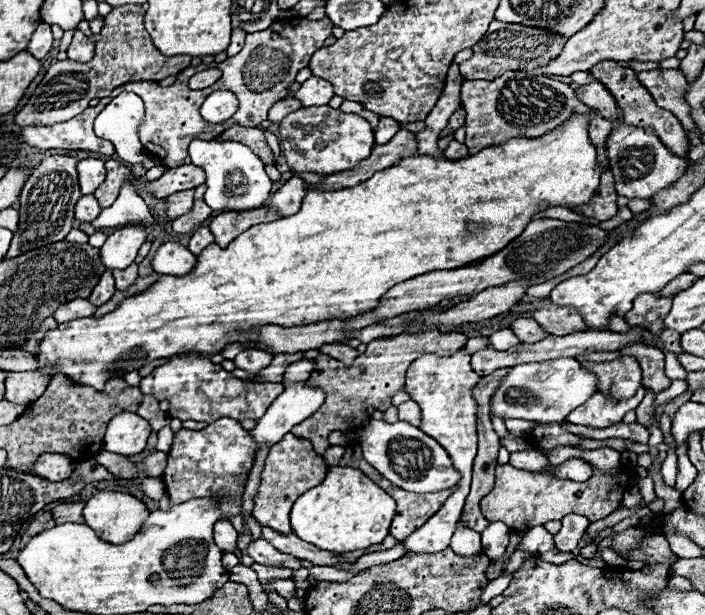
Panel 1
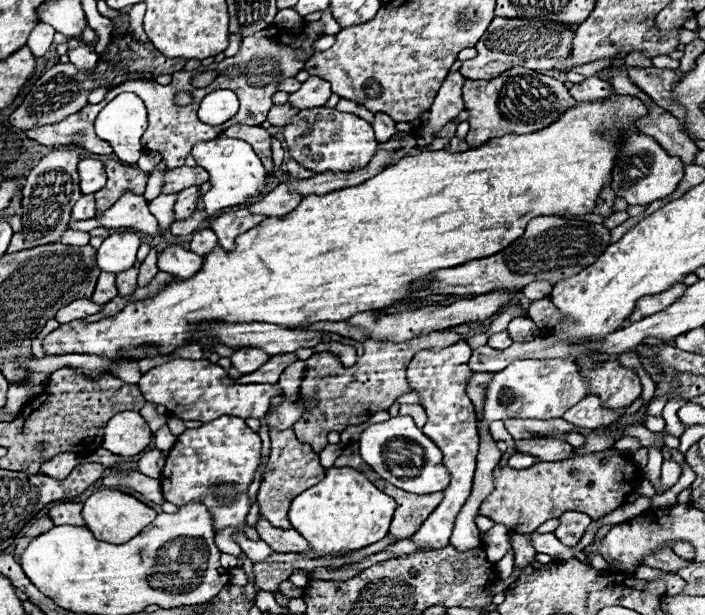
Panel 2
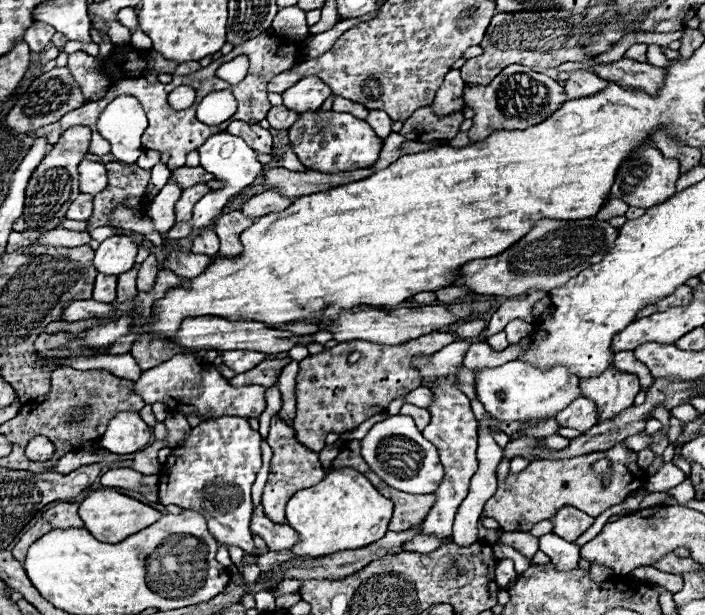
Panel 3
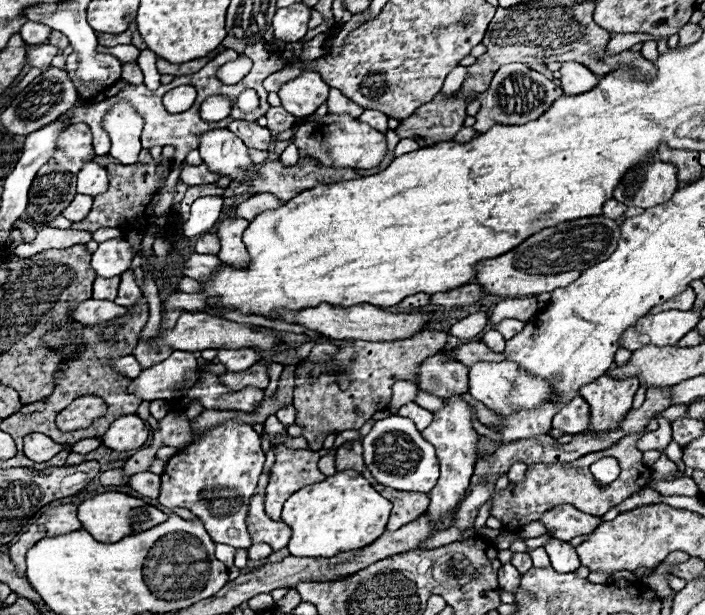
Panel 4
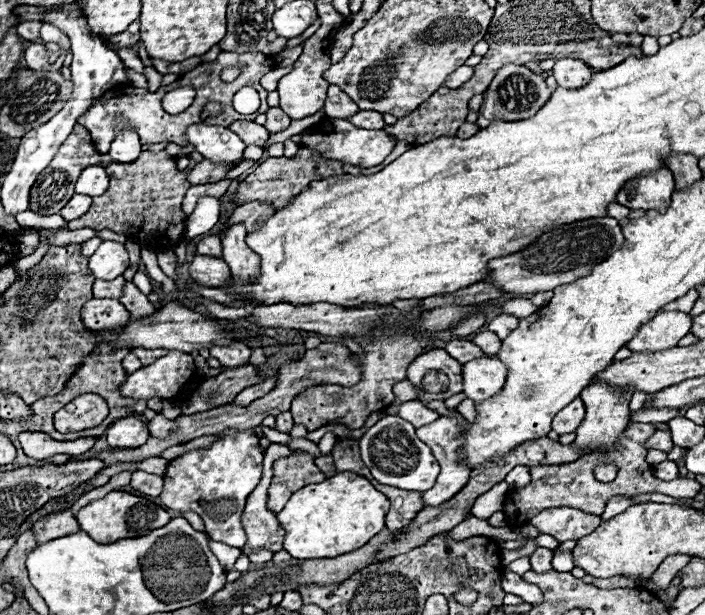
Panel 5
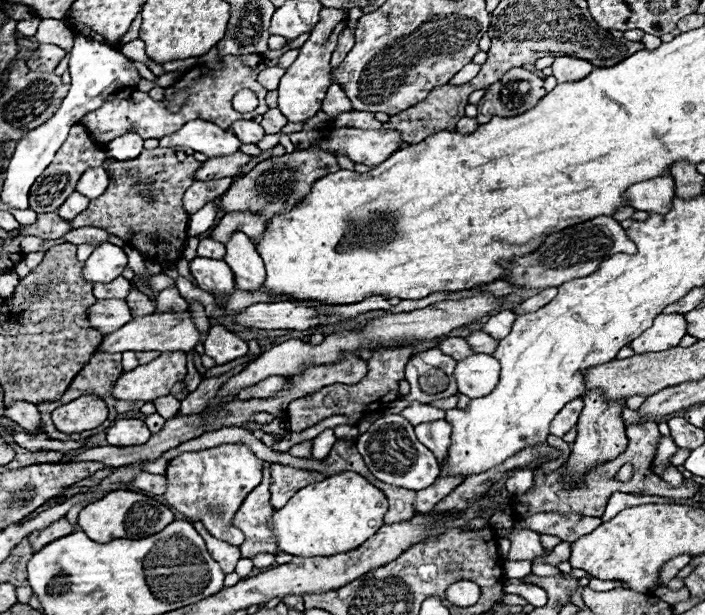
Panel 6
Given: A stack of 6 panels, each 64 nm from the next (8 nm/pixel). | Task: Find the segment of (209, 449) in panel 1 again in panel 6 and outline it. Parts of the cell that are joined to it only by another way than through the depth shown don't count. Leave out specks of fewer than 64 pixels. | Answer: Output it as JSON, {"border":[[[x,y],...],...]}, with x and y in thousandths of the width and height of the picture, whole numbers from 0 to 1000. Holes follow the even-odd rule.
{"border":[[[312,722],[295,732],[261,735],[238,754],[235,820],[267,842],[281,842],[292,862],[329,888],[346,881],[346,868],[329,852],[346,807],[372,780],[372,748],[349,722]]]}

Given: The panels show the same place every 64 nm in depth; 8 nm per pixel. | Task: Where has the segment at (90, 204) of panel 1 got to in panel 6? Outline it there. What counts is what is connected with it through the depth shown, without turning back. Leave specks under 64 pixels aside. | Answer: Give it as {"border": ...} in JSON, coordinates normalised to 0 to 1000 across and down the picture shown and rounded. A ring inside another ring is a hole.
{"border":[[[105,312],[82,341],[85,351],[91,351],[91,358],[102,358],[105,351],[111,351],[113,345],[119,345],[119,338],[125,338],[125,328],[128,322],[116,319],[113,312]]]}

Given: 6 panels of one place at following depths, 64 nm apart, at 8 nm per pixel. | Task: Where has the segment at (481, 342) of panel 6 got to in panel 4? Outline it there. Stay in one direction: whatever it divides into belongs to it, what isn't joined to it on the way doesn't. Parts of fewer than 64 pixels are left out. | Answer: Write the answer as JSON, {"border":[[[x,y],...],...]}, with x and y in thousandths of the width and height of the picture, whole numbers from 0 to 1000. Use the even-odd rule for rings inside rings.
{"border":[[[704,537],[689,540],[689,543],[687,543],[687,550],[684,550],[684,556],[687,556],[695,569],[701,569],[701,572],[715,572],[715,563],[718,563],[715,546],[712,546],[709,540],[704,540]]]}

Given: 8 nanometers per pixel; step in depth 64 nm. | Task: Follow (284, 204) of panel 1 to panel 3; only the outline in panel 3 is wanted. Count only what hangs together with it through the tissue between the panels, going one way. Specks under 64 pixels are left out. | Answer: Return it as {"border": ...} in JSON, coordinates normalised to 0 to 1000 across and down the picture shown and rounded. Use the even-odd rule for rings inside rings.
{"border":[[[377,309],[377,312],[355,322],[346,332],[343,345],[355,354],[366,354],[366,351],[374,351],[380,345],[400,345],[403,338],[409,338],[411,328],[414,328],[414,322],[406,322],[391,309]]]}

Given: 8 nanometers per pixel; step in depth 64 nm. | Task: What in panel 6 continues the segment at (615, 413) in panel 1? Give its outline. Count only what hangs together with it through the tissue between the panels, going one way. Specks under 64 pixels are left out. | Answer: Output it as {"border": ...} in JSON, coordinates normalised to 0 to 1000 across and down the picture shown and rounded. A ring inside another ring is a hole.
{"border":[[[817,647],[811,654],[806,654],[783,683],[780,689],[780,706],[797,712],[803,702],[809,702],[817,689],[820,689],[820,676],[826,670],[826,647]]]}

